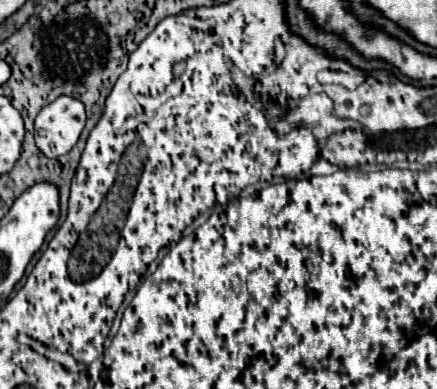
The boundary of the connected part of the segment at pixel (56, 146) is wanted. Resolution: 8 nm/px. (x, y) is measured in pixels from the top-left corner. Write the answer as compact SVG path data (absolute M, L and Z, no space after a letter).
M60 96L44 106L34 120L34 140L46 158L58 158L72 150L86 124L82 102Z

